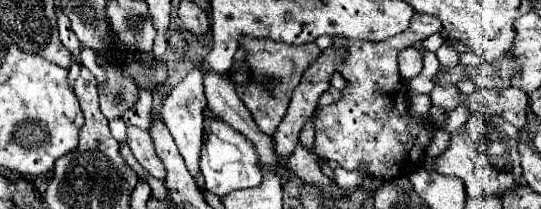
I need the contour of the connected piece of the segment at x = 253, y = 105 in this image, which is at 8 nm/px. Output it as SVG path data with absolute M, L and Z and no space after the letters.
M243 39L241 45L249 49L245 61L251 67L251 81L249 81L251 85L237 87L237 93L241 95L245 107L253 113L259 129L265 131L267 135L273 135L277 131L277 125L283 121L287 113L291 93L299 85L303 71L321 55L321 49L315 43L303 43L301 47L297 47L297 45L285 45L267 39Z

